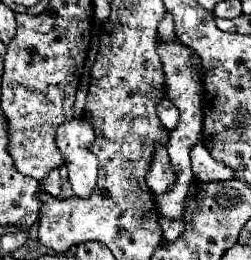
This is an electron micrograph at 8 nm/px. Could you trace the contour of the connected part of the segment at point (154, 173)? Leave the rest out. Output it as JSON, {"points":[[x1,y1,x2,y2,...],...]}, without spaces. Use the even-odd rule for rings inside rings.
{"points":[[159,146,159,150,155,150,155,158,153,158,151,170,147,174,147,184,153,190,153,194,157,194,157,196,165,194,175,184,175,170,173,170,171,160,163,146]]}

